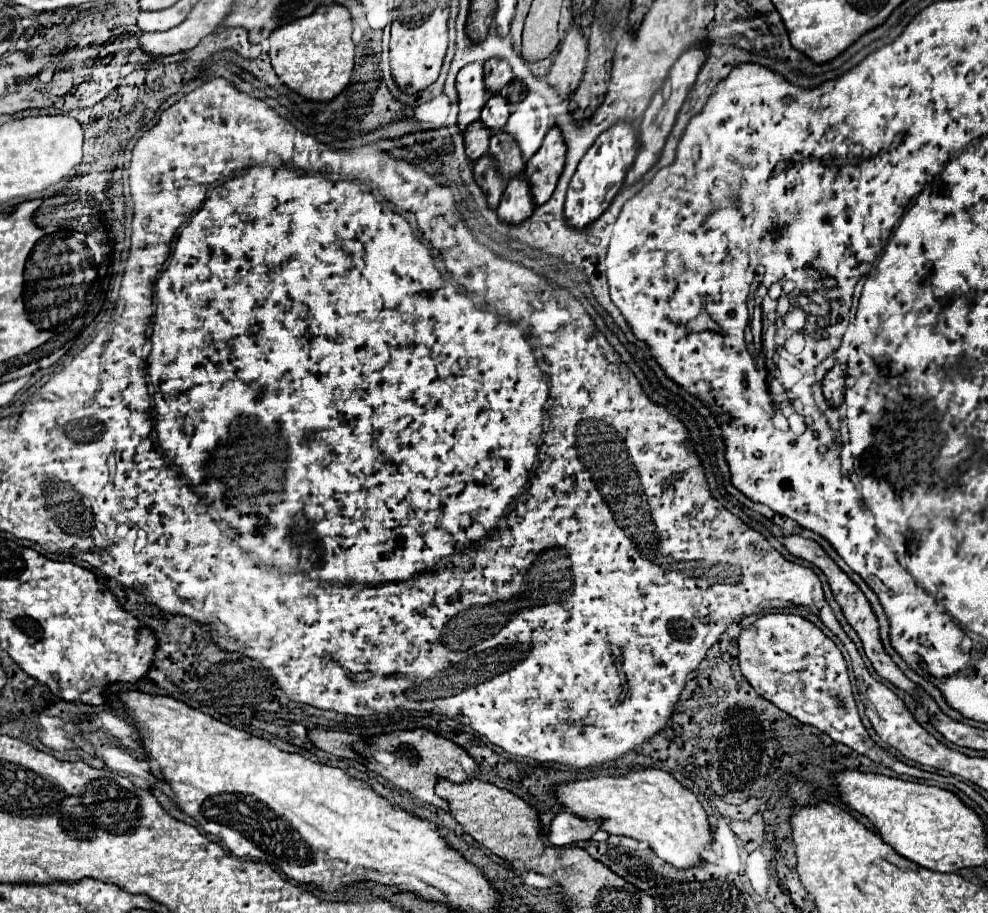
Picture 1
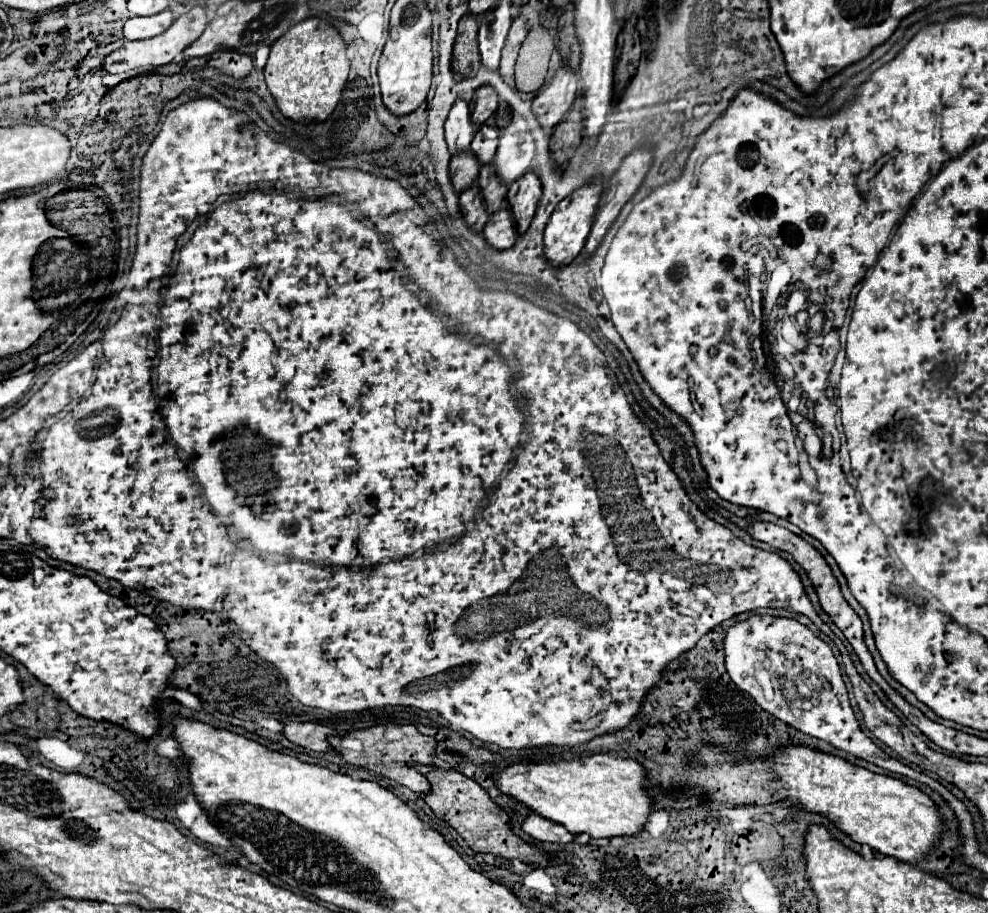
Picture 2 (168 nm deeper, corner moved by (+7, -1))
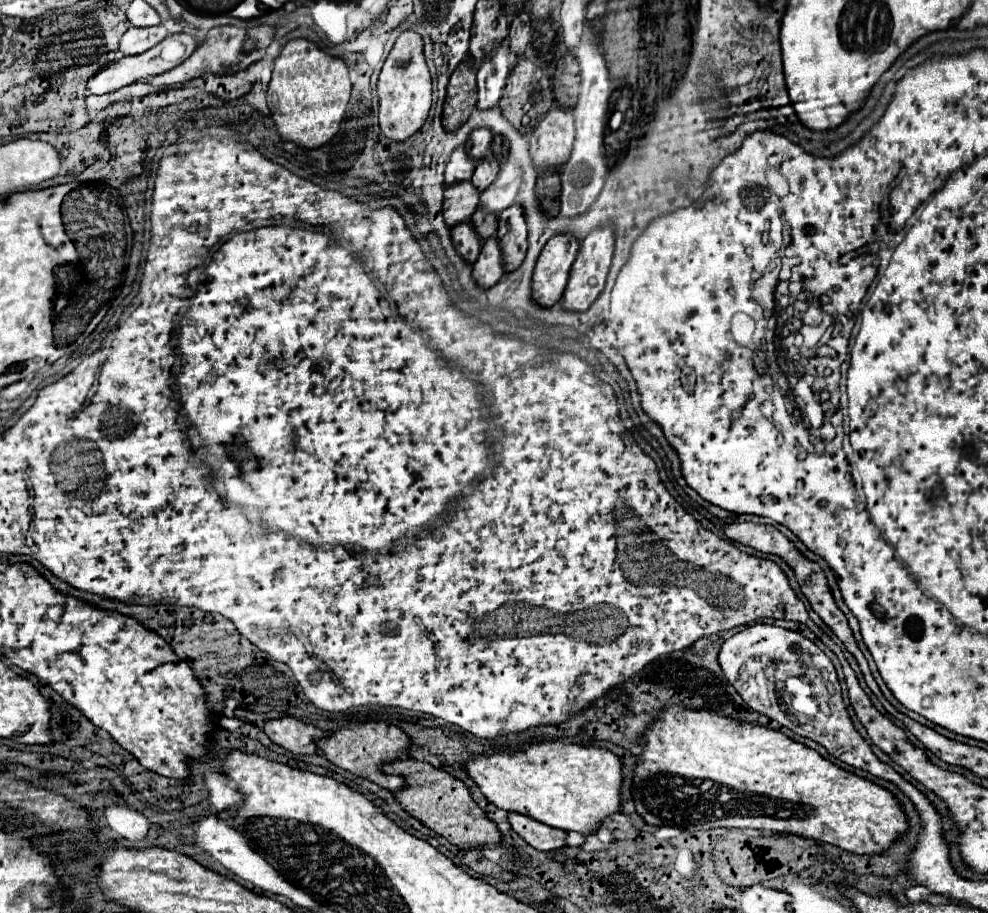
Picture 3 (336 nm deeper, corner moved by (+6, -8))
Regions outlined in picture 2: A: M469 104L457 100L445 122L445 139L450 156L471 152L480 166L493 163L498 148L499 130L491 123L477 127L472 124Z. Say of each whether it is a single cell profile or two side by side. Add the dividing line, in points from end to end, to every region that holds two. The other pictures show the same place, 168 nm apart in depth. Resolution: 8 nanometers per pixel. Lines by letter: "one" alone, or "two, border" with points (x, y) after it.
A: two, border (478, 127), (470, 142), (470, 151)

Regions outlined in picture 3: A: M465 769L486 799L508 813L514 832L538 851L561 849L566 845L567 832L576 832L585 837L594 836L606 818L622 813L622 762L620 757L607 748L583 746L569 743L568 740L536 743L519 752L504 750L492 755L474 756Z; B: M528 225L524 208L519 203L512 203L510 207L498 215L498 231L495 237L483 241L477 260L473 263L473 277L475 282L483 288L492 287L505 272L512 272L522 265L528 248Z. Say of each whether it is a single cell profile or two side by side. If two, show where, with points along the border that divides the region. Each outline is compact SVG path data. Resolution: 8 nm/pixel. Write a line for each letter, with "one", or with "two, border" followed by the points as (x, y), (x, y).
A: two, border (508, 813), (510, 811), (517, 811), (526, 814), (551, 827), (562, 829), (566, 833)
B: two, border (495, 237), (499, 242), (503, 269), (505, 271)

